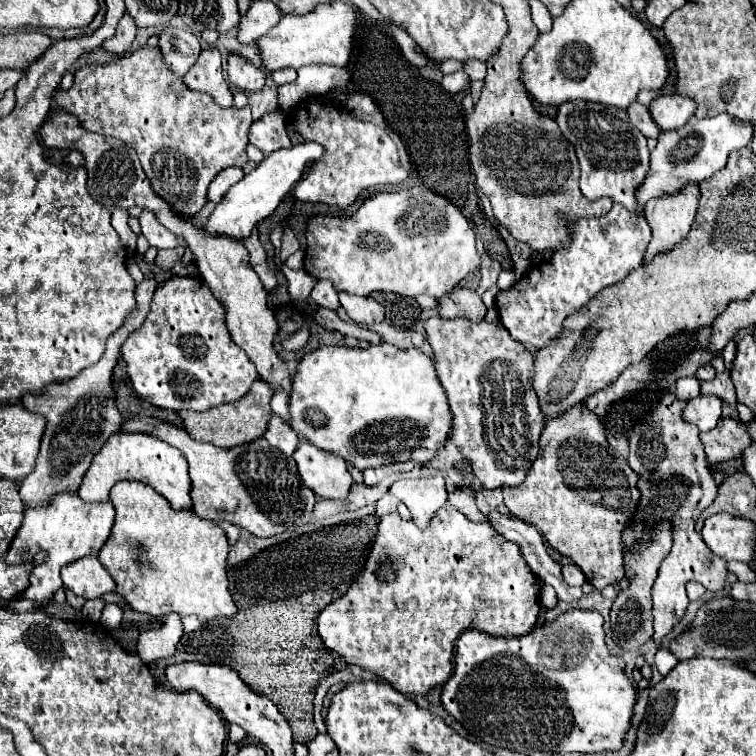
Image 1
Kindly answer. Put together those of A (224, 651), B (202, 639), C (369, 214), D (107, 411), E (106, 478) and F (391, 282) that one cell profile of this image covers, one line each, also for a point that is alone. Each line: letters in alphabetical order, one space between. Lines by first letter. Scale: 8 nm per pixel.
A B
C F
D
E

